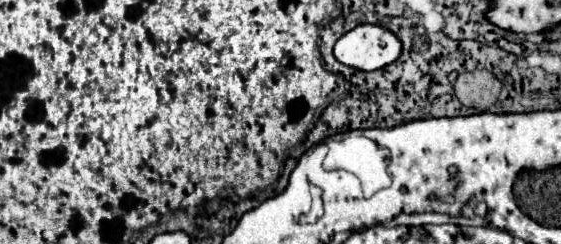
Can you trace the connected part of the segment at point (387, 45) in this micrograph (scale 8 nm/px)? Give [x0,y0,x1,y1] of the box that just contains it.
[335,23,403,72]

